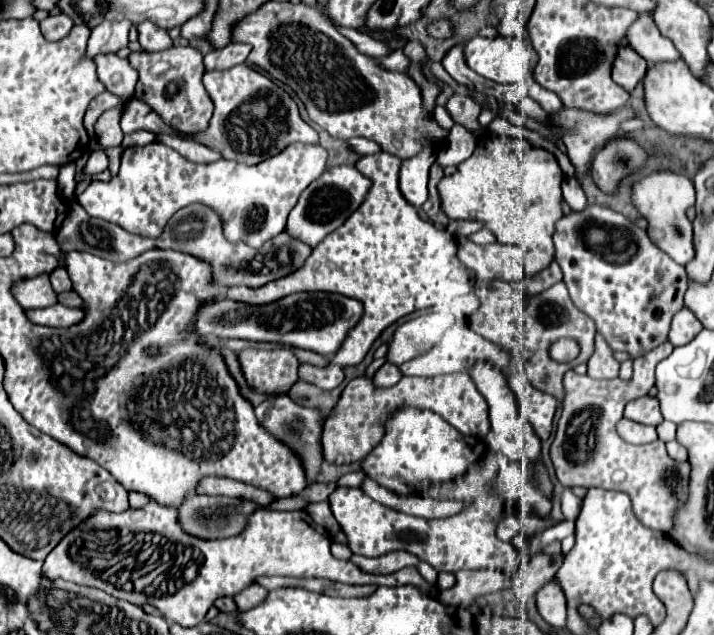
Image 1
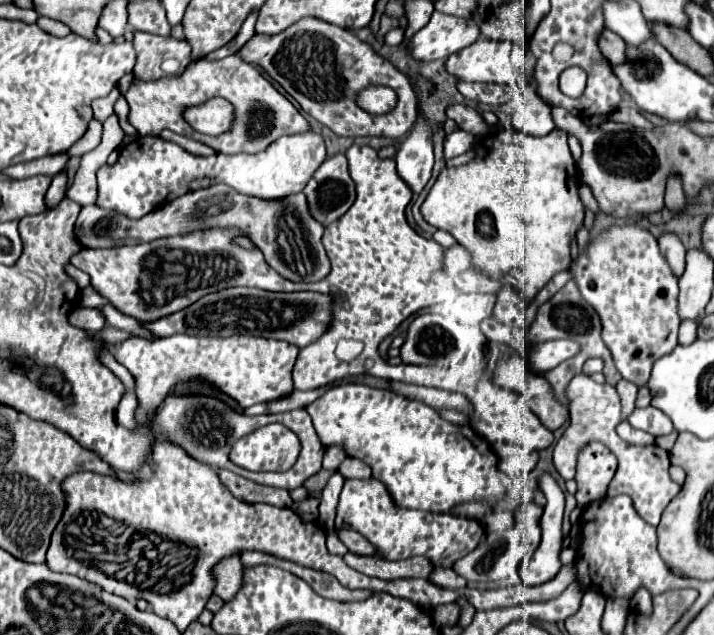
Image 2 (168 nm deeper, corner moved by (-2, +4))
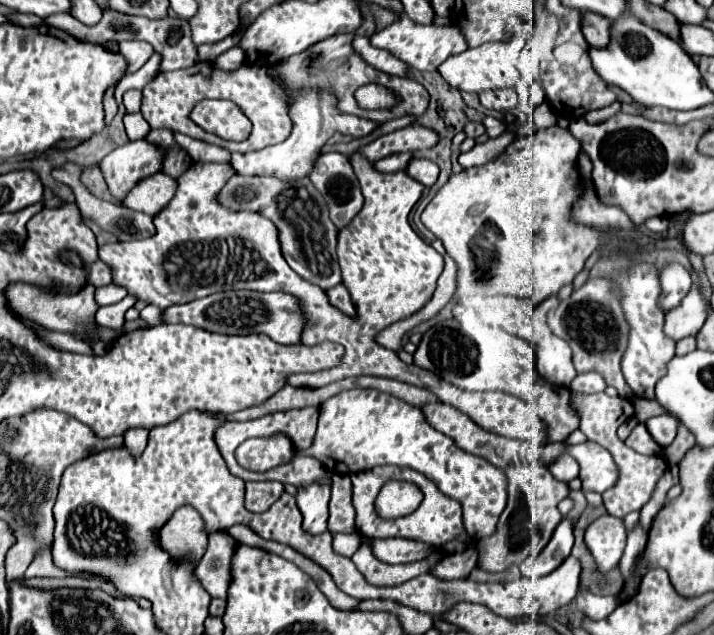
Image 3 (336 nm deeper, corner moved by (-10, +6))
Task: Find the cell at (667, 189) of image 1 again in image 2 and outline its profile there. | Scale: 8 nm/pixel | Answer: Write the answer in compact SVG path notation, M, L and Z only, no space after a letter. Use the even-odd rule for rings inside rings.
M661 233L659 247L663 249L663 255L667 257L671 269L675 269L675 273L679 277L683 273L683 269L685 269L685 251L687 249L685 249L683 241L675 233Z

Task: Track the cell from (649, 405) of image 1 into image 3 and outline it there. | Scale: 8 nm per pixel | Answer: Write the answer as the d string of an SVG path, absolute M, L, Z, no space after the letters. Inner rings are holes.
M659 415L659 417L651 417L645 423L647 431L651 433L651 437L661 445L667 447L673 443L675 435L677 435L677 419L671 415Z

